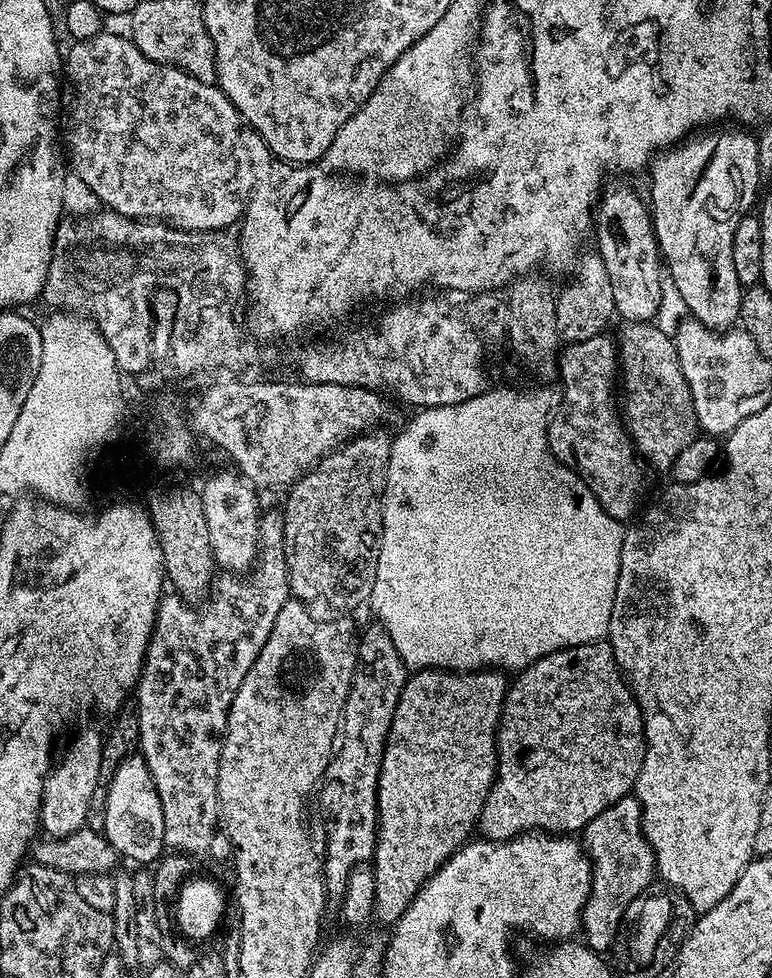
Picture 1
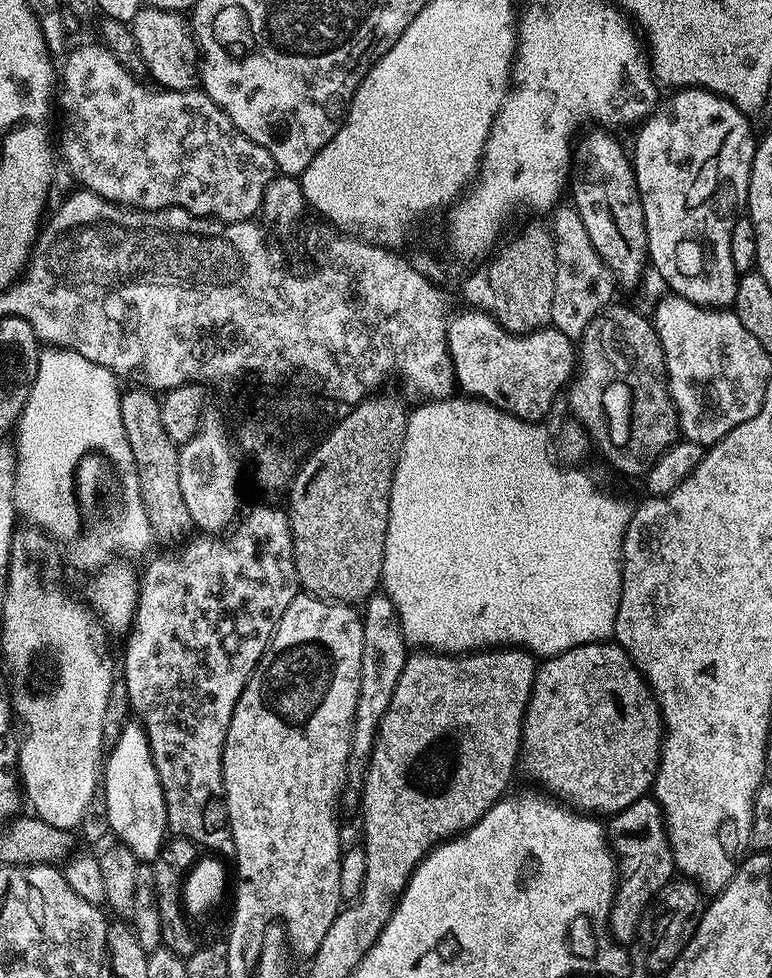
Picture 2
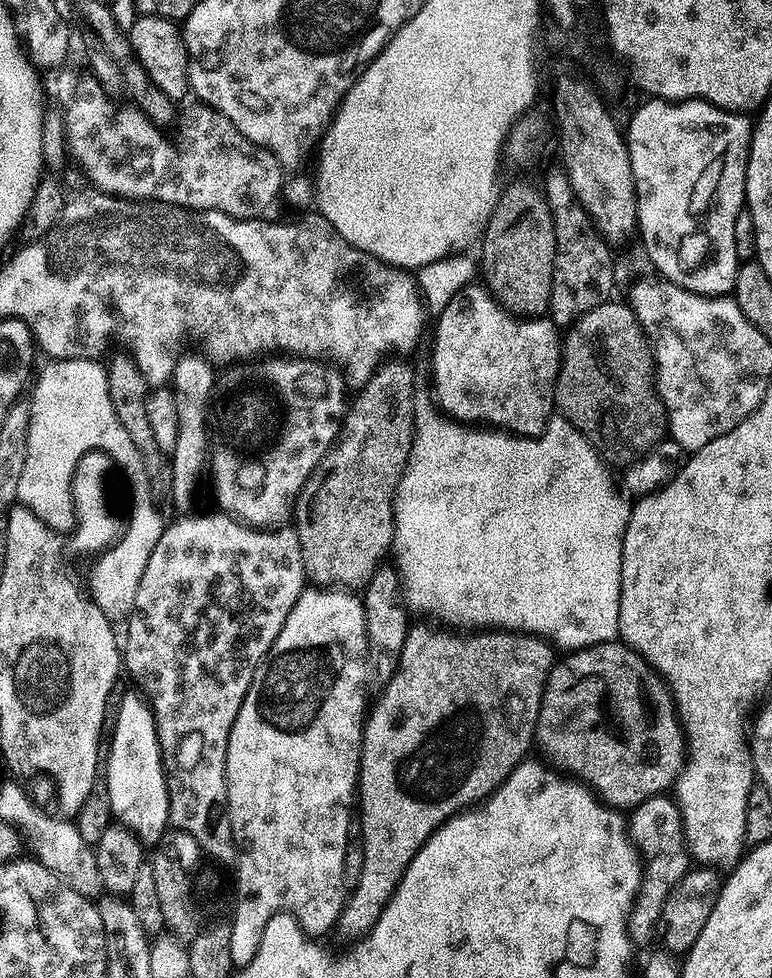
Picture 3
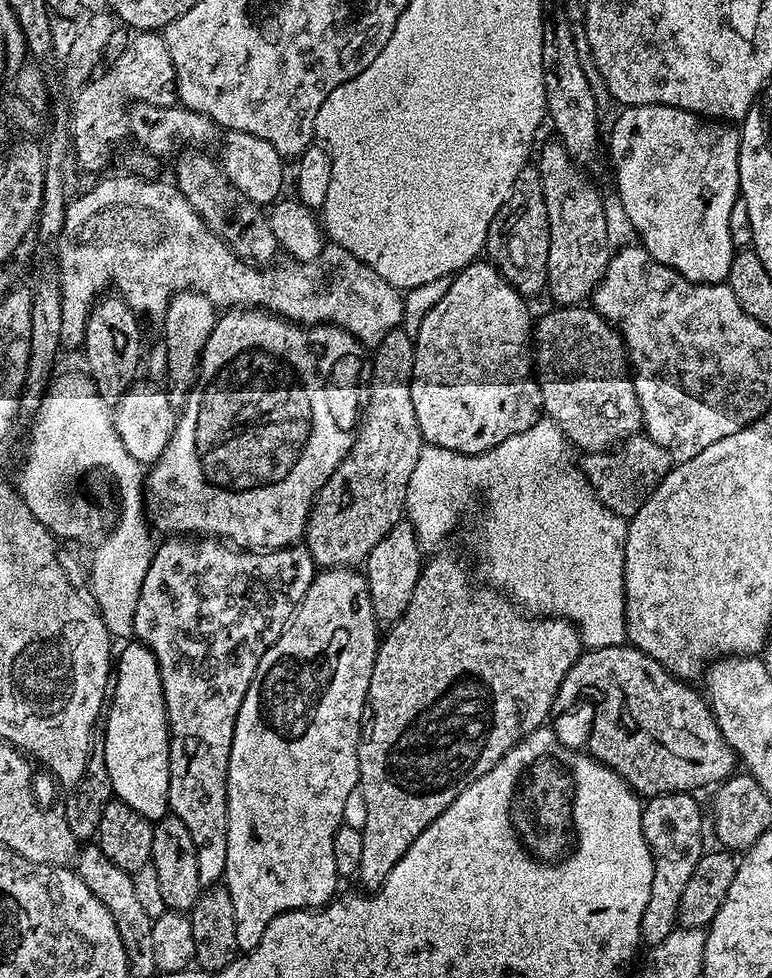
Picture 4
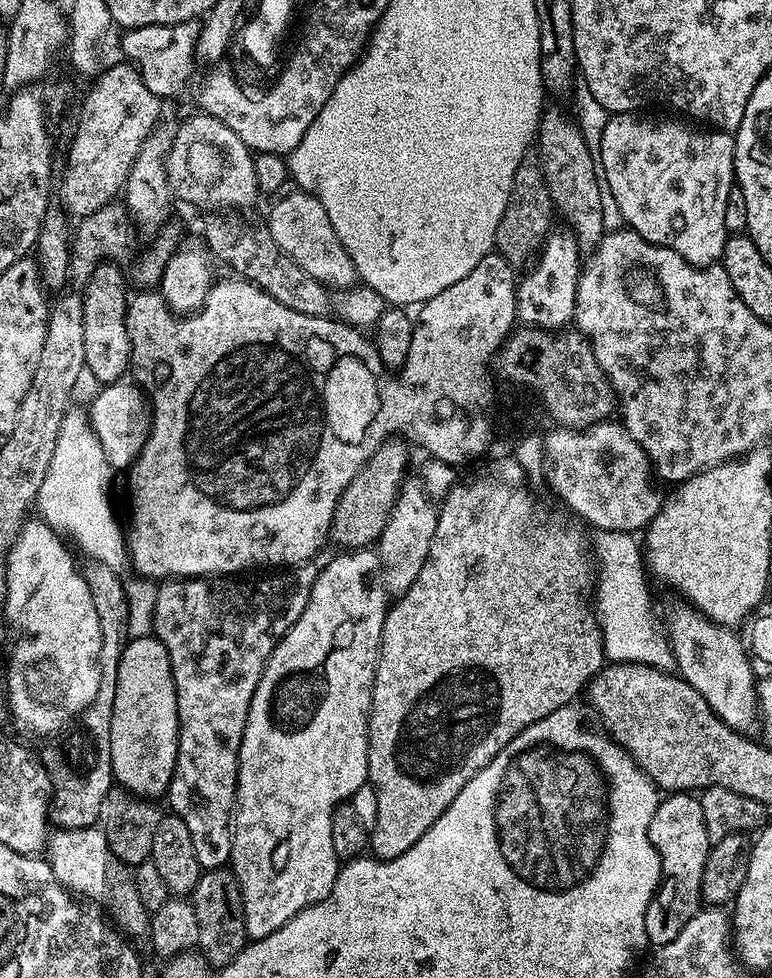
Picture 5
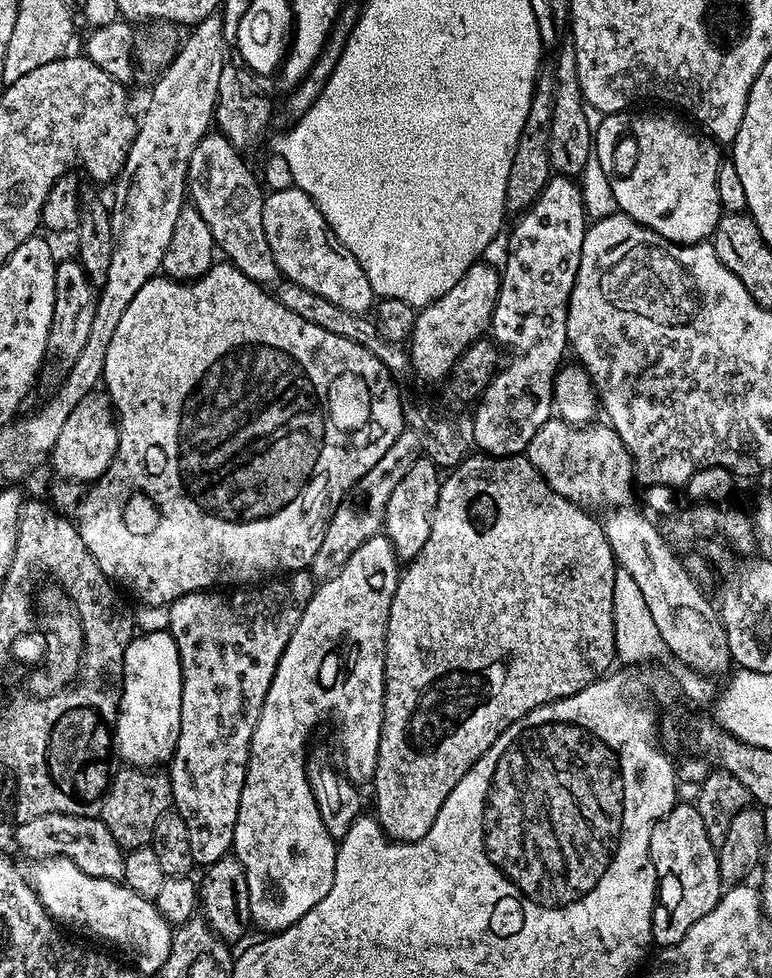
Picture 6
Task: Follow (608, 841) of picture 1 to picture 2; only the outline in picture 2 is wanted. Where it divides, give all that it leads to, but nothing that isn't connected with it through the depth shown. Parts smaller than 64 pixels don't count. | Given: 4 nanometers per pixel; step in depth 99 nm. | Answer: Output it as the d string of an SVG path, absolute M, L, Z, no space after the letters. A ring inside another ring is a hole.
M651 795L626 806L626 810L615 813L609 820L612 821L607 821L606 835L612 855L616 857L618 883L612 913L608 919L608 931L617 944L628 946L640 928L640 919L643 918L648 903L673 883L676 863L668 841L668 830L664 826L664 811Z

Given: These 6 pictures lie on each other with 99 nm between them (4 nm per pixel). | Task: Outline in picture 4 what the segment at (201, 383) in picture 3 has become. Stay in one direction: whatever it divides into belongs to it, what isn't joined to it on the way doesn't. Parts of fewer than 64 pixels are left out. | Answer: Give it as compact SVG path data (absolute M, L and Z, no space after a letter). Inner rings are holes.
M189 290L187 292L178 292L168 302L168 308L162 317L164 323L164 352L168 355L168 384L173 405L183 405L187 395L196 385L200 375L200 357L204 355L204 347L214 330L218 319L218 308L210 302L210 298L203 296L201 292Z

